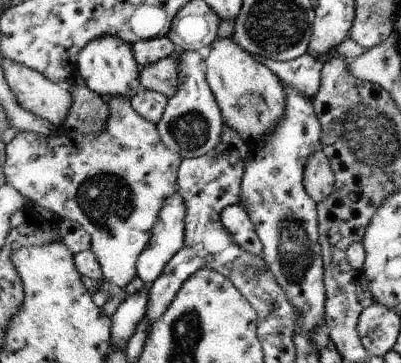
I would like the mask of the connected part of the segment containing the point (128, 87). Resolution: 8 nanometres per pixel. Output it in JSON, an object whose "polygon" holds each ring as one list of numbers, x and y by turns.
{"polygon":[[103,35,87,44,78,56,77,68,87,87,105,99,109,96,131,98,144,89,141,84,141,67,135,61,132,45,119,36]]}

